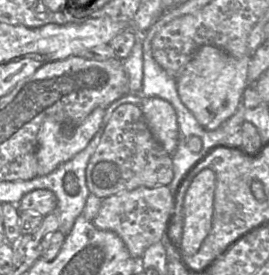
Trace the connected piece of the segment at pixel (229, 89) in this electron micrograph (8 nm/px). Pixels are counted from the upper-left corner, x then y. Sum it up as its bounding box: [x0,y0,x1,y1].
[175,45,249,131]

